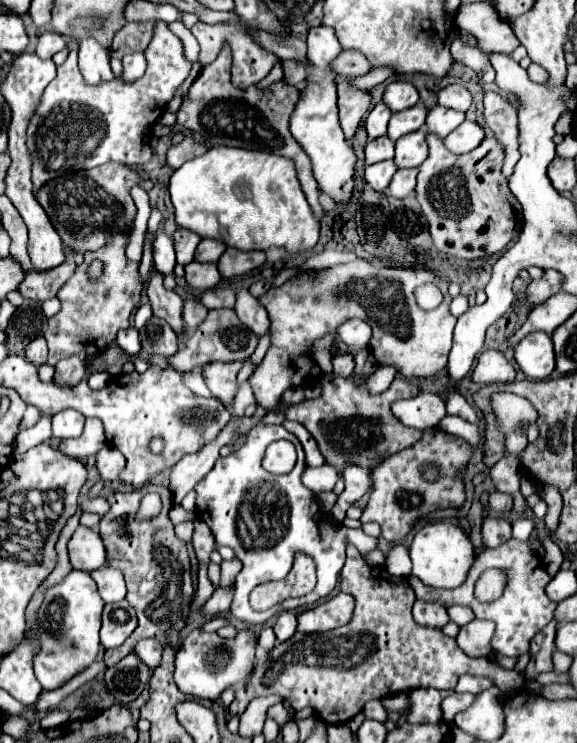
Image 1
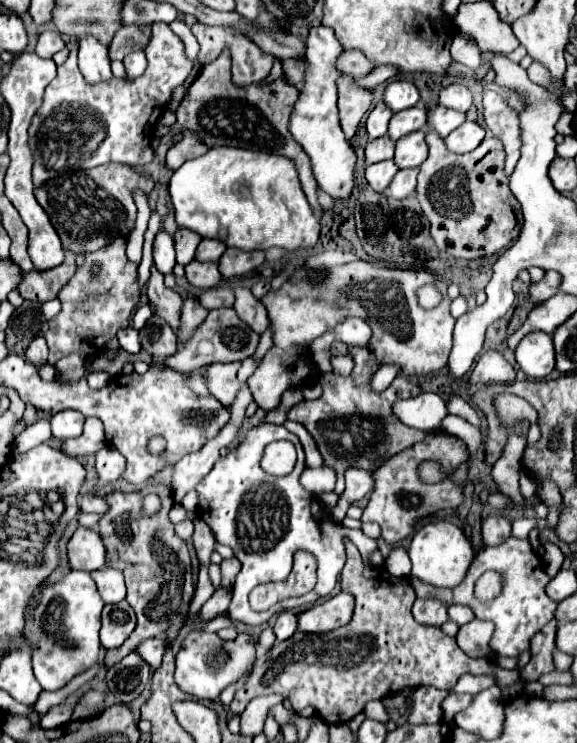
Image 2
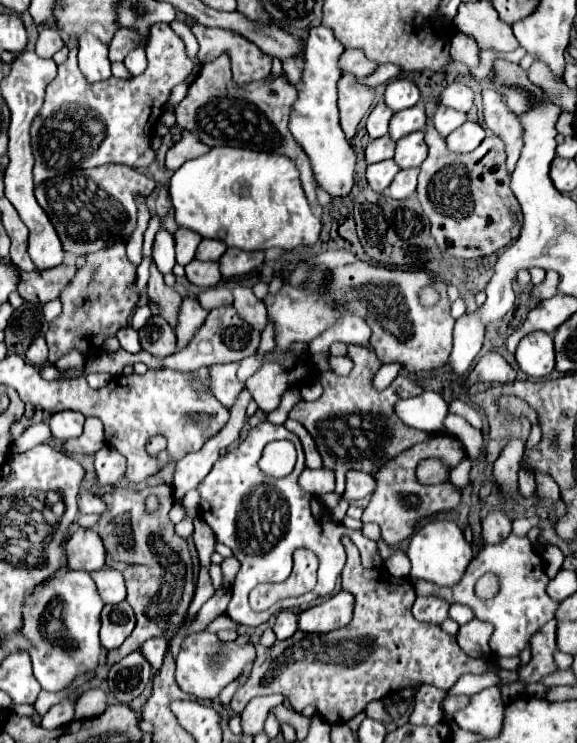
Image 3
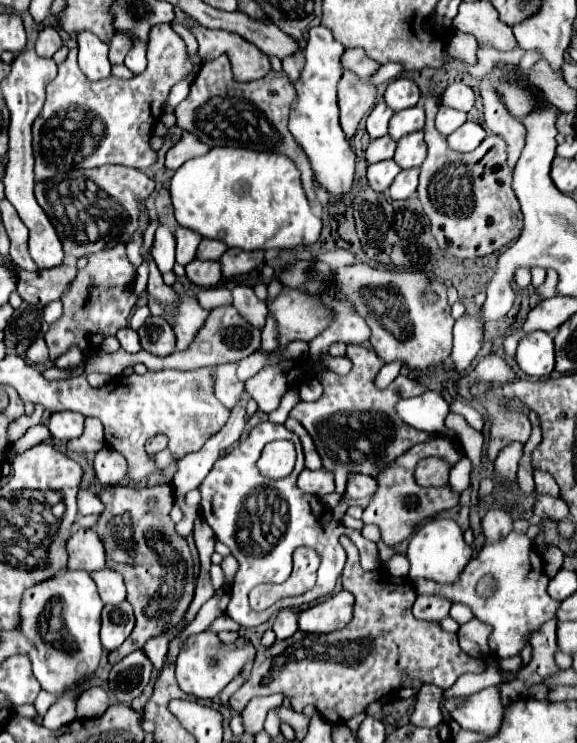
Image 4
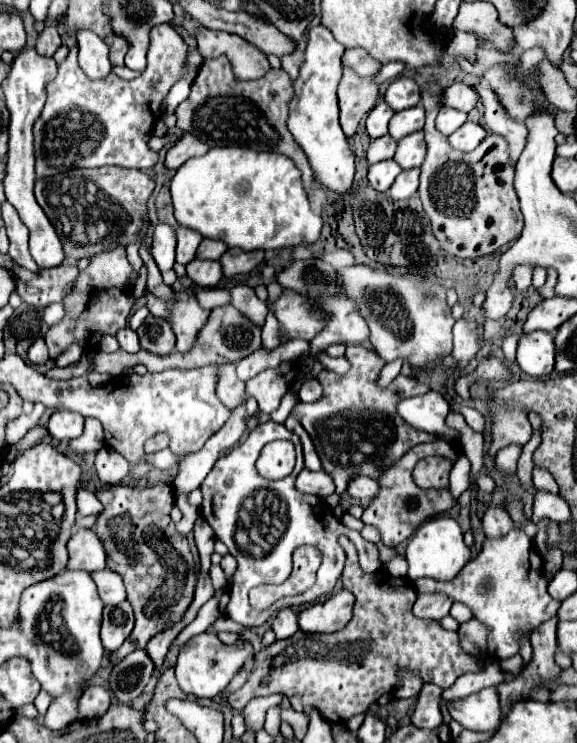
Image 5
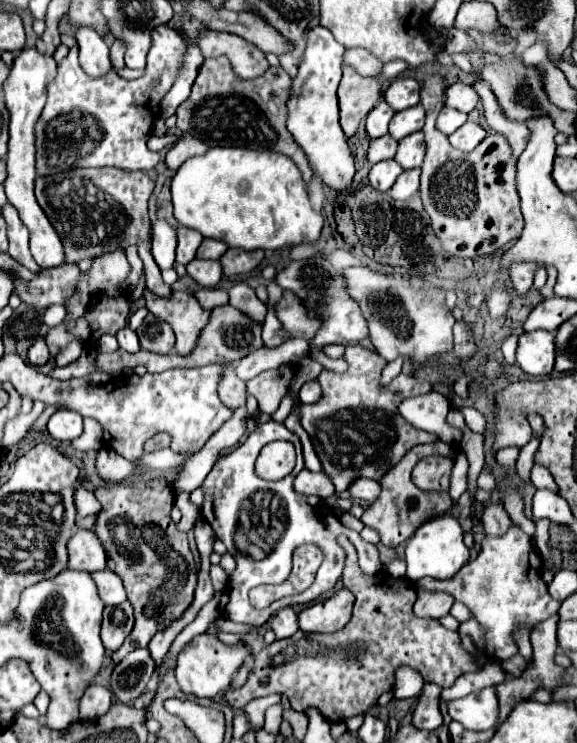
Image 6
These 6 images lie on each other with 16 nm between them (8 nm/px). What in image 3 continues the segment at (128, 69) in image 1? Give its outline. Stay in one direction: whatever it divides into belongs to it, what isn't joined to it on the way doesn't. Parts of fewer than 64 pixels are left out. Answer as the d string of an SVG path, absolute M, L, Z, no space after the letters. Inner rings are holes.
M140 46L140 48L132 50L132 52L130 52L130 54L124 58L124 66L126 66L126 70L128 70L128 74L130 74L132 78L140 76L140 74L146 70L146 56L144 56L144 46Z

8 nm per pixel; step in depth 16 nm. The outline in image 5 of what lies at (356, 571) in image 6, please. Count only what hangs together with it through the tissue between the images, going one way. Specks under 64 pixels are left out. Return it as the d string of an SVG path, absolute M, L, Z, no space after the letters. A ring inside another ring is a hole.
M346 536L339 537L339 544L348 556L342 584L356 596L352 620L346 628L332 634L304 634L298 630L294 636L276 640L272 646L258 652L250 680L228 698L234 710L244 710L256 696L280 692L292 702L296 712L314 706L330 724L342 724L366 712L382 694L394 692L400 670L410 670L420 676L422 682L440 688L450 688L456 678L466 672L484 670L478 658L460 648L456 632L448 632L438 622L420 620L412 614L416 588L410 578L394 578L386 568L368 574L358 564L356 546Z

